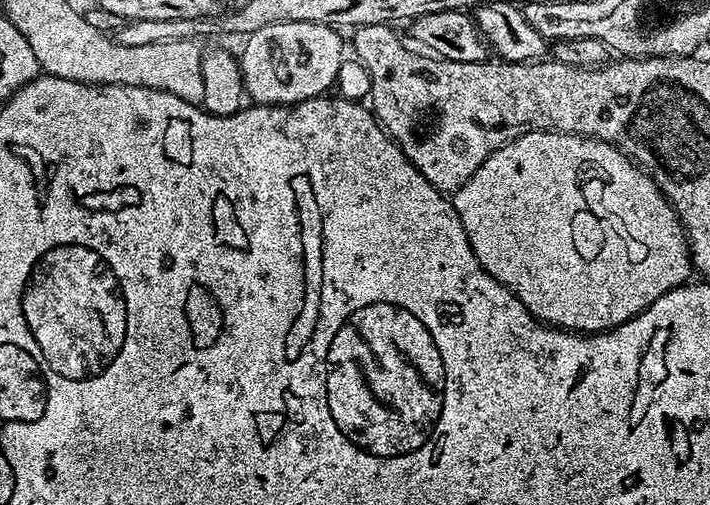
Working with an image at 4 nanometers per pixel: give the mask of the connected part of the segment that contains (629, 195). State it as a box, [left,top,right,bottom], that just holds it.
[451,130,690,334]

